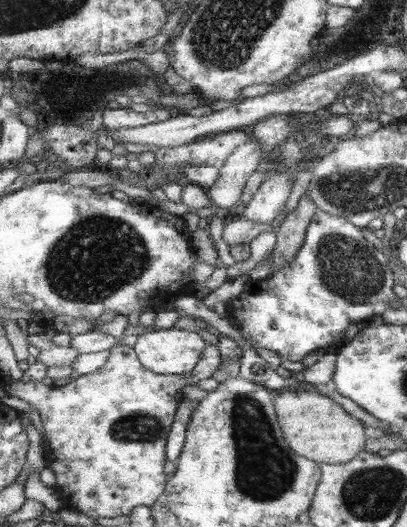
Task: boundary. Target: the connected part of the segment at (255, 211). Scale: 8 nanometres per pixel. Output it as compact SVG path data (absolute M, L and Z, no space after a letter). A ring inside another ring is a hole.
M274 173L265 179L254 198L245 205L241 216L258 225L272 223L286 207L286 201L292 193L292 183L283 173Z

